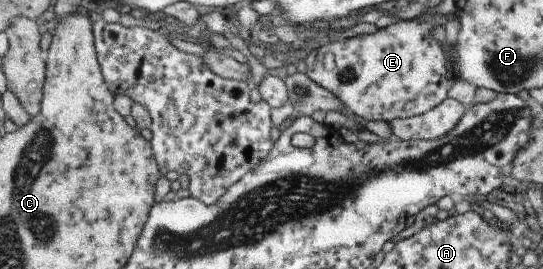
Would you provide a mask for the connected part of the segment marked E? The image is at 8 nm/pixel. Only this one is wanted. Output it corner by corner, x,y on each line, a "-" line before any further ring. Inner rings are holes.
416,17
400,20
382,28
376,34
355,35
349,39
340,39
327,45
318,46
305,59
306,74
322,88
333,92
363,122
392,122
398,118
409,118
429,112
442,103
448,82
444,70
444,54
440,43
430,34
430,23
418,22

